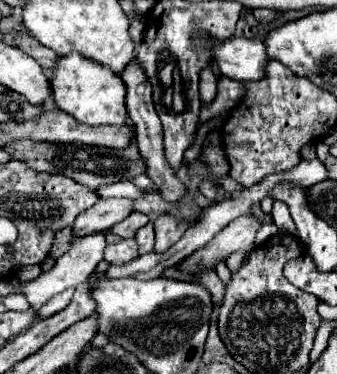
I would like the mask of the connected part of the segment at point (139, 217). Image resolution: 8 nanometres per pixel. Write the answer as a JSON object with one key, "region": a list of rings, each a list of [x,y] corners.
{"region":[[[130,213],[124,221],[116,223],[116,225],[112,227],[112,231],[114,231],[116,235],[128,239],[128,237],[134,237],[136,231],[138,231],[140,227],[144,227],[144,223],[148,223],[148,217],[146,217],[144,213]]]}

